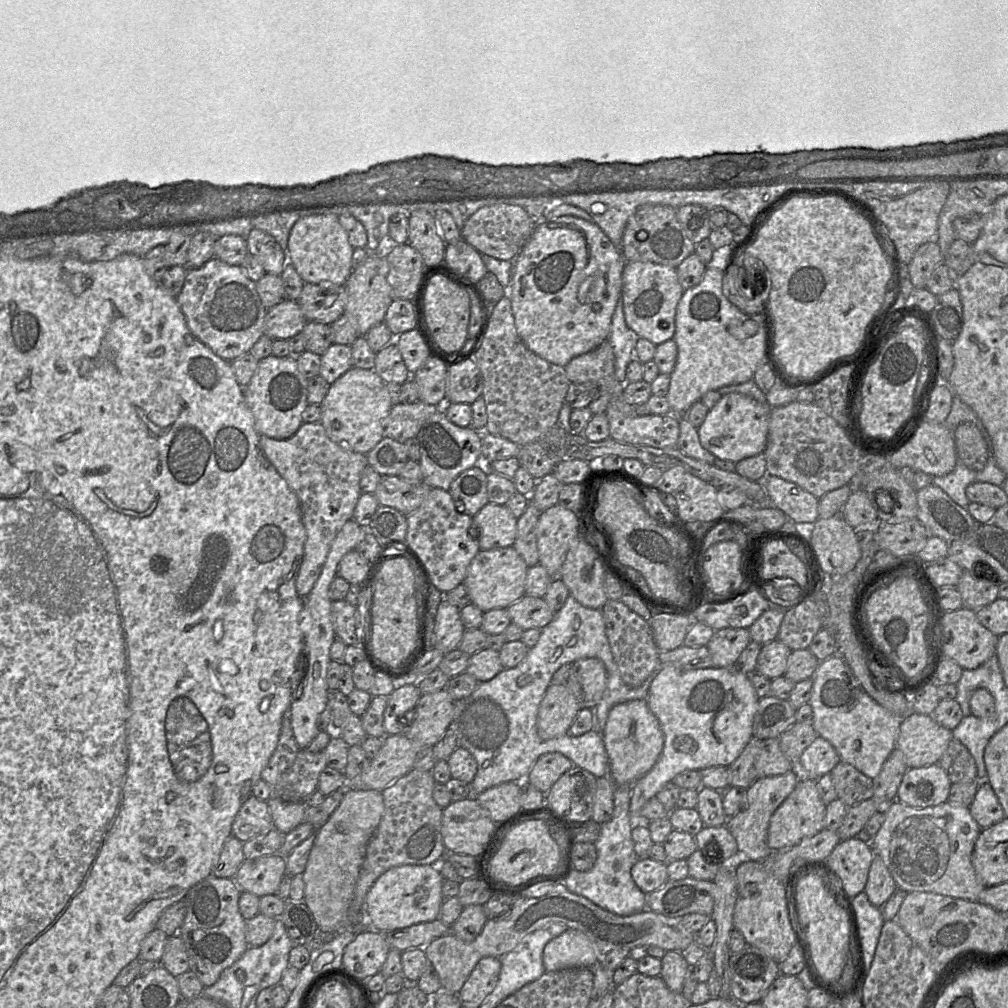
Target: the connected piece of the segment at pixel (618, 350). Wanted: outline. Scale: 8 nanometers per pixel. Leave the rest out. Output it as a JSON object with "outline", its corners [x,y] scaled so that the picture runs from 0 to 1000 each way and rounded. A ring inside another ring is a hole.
{"outline":[[[615,295],[607,313],[606,329],[602,337],[610,352],[610,372],[618,381],[622,380],[621,366],[626,357],[630,355],[633,335],[635,334],[621,321],[618,297]]]}

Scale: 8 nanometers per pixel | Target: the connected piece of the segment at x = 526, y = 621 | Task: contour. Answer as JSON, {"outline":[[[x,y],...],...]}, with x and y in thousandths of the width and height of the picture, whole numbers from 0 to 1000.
{"outline":[[[520,590],[503,603],[507,617],[518,624],[538,624],[549,613],[551,607],[544,601],[540,593]]]}

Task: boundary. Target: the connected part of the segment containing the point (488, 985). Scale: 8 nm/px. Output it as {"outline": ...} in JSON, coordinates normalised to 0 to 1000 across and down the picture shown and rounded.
{"outline":[[[485,948],[476,951],[454,985],[458,996],[475,999],[491,980],[496,963],[496,950]]]}

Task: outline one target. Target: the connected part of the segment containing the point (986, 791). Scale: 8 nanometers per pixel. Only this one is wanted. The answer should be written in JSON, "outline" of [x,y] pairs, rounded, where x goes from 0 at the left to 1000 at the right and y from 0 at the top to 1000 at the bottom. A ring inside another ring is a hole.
{"outline":[[[974,777],[961,800],[961,806],[973,822],[980,821],[997,811],[996,804],[983,779]]]}

